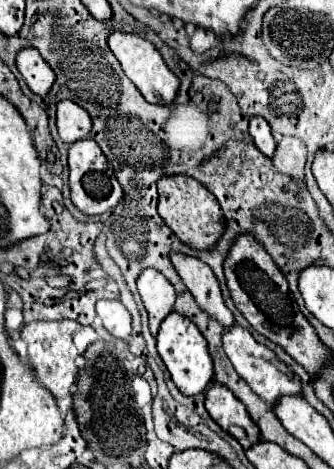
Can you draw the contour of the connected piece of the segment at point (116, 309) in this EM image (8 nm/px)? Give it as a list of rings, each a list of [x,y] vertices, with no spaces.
[[[101,300],[97,302],[97,316],[109,334],[115,338],[127,340],[131,334],[131,314],[121,306],[119,300]]]

